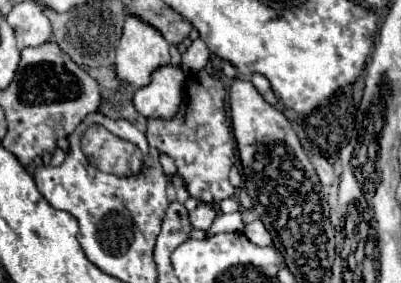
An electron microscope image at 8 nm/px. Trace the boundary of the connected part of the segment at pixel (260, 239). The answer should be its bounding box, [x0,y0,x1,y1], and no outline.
[243,219,273,247]

